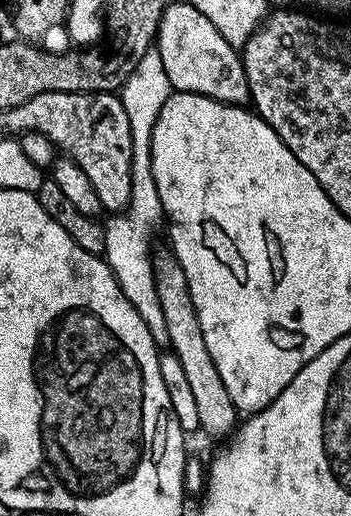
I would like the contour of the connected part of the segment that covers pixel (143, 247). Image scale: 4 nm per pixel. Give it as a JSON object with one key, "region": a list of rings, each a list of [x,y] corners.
{"region":[[[151,48],[135,64],[135,72],[127,76],[124,86],[119,91],[123,104],[123,112],[127,112],[127,120],[131,124],[131,200],[123,212],[112,215],[107,222],[107,245],[103,255],[111,268],[119,288],[123,288],[123,296],[131,300],[135,312],[143,316],[143,324],[147,324],[147,332],[157,341],[158,347],[168,347],[167,324],[163,317],[163,308],[159,308],[159,292],[155,288],[153,275],[153,237],[157,229],[162,229],[165,209],[159,200],[159,188],[155,188],[155,176],[151,172],[151,136],[155,128],[155,120],[159,120],[163,101],[163,75],[161,57],[156,48]]]}

